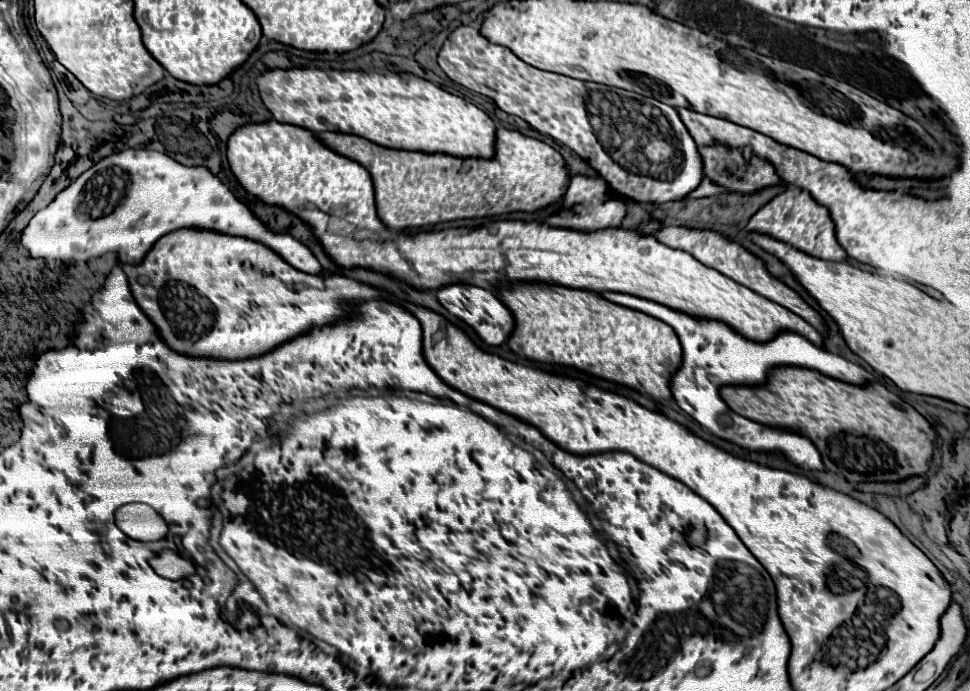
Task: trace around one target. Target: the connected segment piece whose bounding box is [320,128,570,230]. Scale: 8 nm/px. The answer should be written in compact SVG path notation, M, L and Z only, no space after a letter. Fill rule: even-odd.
M496 128L494 158L460 158L384 148L354 134L324 132L322 142L342 156L360 162L372 176L378 218L390 230L434 226L460 218L496 216L506 212L534 212L564 196L568 170L548 144L516 130Z

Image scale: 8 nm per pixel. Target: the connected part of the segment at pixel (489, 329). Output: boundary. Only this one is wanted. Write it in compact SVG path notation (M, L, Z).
M460 282L460 284L448 284L448 286L438 288L436 296L438 296L440 304L450 314L460 318L468 326L472 326L478 332L478 336L490 346L500 346L508 338L508 334L512 332L512 314L508 314L508 308L490 290L476 288L476 286Z

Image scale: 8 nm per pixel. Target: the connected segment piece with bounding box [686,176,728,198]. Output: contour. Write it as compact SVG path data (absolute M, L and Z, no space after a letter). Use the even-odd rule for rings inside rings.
M702 176L702 180L700 180L698 188L696 188L696 190L692 190L686 198L706 198L706 196L710 196L710 194L720 194L720 192L728 192L728 190L720 188L718 184L714 184L708 176Z

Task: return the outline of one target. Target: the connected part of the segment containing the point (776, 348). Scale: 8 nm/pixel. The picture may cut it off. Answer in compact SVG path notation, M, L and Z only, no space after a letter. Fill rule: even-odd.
M604 292L602 296L606 296L608 300L612 300L616 304L634 308L638 312L646 312L658 320L664 320L668 326L674 328L674 332L680 338L684 356L682 356L680 370L676 370L676 374L672 376L670 390L672 390L674 400L686 414L690 414L696 422L700 422L704 428L708 428L712 434L716 434L724 440L730 440L748 450L780 450L786 454L786 458L790 462L794 462L806 470L822 470L824 468L816 446L812 446L812 442L807 437L789 430L779 428L773 430L769 426L756 423L732 412L726 406L726 402L720 398L718 388L726 382L766 382L768 370L772 366L784 366L784 364L820 370L822 374L828 374L832 378L840 378L840 380L852 382L852 384L864 384L868 378L872 378L858 364L848 362L840 354L832 354L826 348L820 348L820 346L808 342L804 336L788 332L788 330L776 334L768 342L754 342L754 340L744 338L742 334L738 334L724 322L690 316L686 312L662 306L662 304L646 300L646 298L638 298L638 296L622 294L622 292Z

